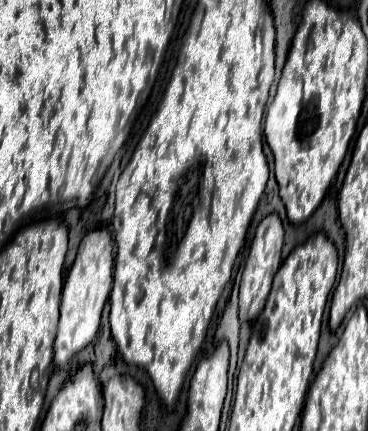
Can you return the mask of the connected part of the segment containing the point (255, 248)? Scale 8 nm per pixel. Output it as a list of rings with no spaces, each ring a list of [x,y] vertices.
[[[268,214],[256,228],[254,240],[250,244],[250,252],[246,258],[246,268],[242,272],[242,282],[240,282],[240,320],[254,320],[268,298],[270,286],[272,286],[272,278],[276,274],[276,270],[280,268],[280,252],[282,252],[282,240],[284,240],[284,230],[282,230],[282,222],[276,214]]]

